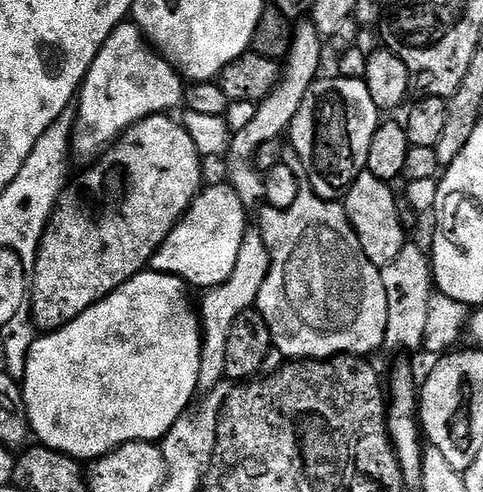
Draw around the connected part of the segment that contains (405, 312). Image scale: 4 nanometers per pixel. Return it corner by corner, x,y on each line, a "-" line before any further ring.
412,242
405,243
393,260
381,269
380,277
386,289
387,332
384,335
384,348
389,350
423,349
426,323
430,312
430,302
434,295
434,277
432,264
427,251

